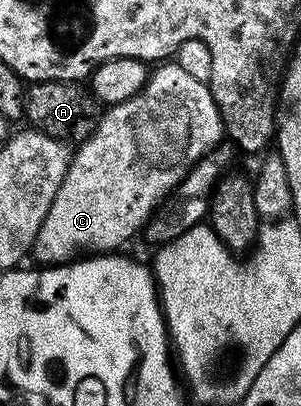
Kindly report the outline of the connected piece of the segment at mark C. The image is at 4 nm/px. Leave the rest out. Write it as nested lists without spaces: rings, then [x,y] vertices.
[[[160,63],[149,72],[148,82],[142,87],[142,91],[138,91],[136,97],[132,97],[129,101],[123,101],[117,105],[111,106],[101,116],[100,121],[96,125],[96,130],[92,132],[91,137],[86,141],[79,142],[80,149],[71,154],[68,162],[68,170],[62,179],[62,183],[58,187],[58,195],[54,195],[54,199],[50,203],[50,211],[44,216],[44,222],[40,224],[40,230],[36,236],[30,250],[31,256],[37,257],[41,266],[58,265],[67,262],[69,259],[75,258],[79,249],[88,249],[84,251],[116,251],[123,241],[128,241],[132,236],[139,234],[144,226],[148,224],[148,218],[157,212],[171,197],[173,189],[179,185],[180,180],[187,175],[196,165],[197,161],[203,159],[205,153],[217,148],[221,144],[222,138],[225,136],[224,124],[220,118],[218,107],[214,103],[214,95],[211,88],[205,82],[193,79],[186,71],[182,71],[182,67],[178,67],[175,63]]]

